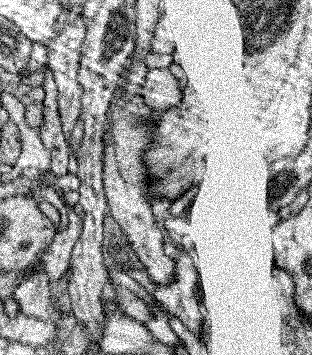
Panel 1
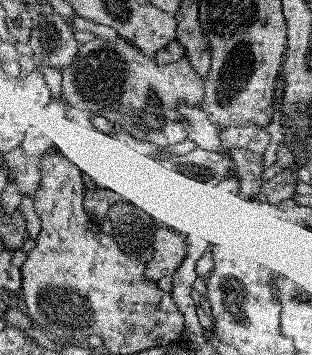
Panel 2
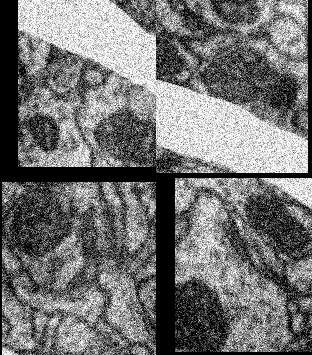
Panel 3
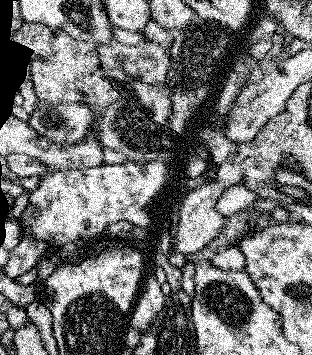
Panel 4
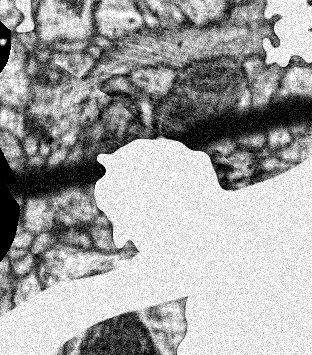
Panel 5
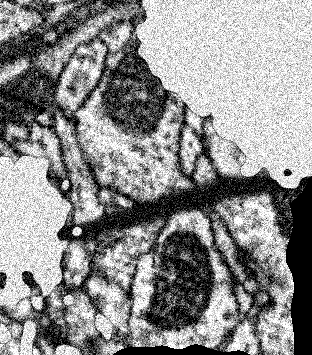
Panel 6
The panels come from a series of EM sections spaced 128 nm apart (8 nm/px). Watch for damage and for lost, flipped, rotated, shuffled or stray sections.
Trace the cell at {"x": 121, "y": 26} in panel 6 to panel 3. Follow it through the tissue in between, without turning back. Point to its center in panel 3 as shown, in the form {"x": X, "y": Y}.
{"x": 287, "y": 36}

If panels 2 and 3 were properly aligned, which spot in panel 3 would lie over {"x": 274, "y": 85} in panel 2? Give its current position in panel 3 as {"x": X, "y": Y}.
{"x": 91, "y": 289}

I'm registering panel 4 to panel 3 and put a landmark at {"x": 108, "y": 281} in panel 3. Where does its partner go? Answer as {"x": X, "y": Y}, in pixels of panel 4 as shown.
{"x": 237, "y": 102}

